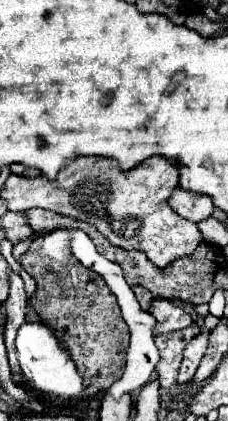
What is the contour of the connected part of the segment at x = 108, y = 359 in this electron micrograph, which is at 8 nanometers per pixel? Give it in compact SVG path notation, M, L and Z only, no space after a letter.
M57 229L37 235L29 249L21 255L19 263L37 281L37 291L29 299L31 307L67 349L77 365L79 375L83 377L85 390L71 399L77 403L89 397L89 387L107 391L123 375L125 353L129 347L129 329L125 321L121 321L121 311L117 309L113 297L109 297L109 289L105 289L105 281L101 281L97 273L85 269L73 257L71 249L67 247L67 233L71 231Z

